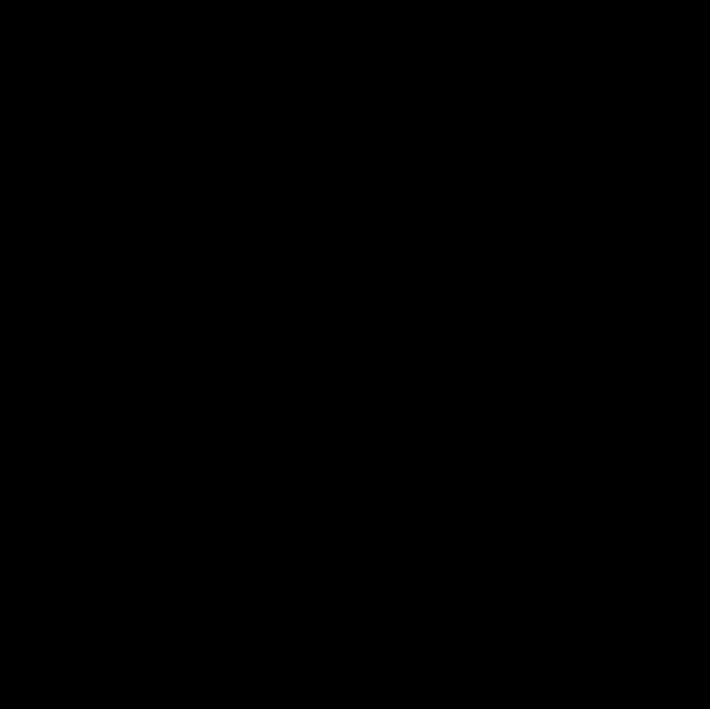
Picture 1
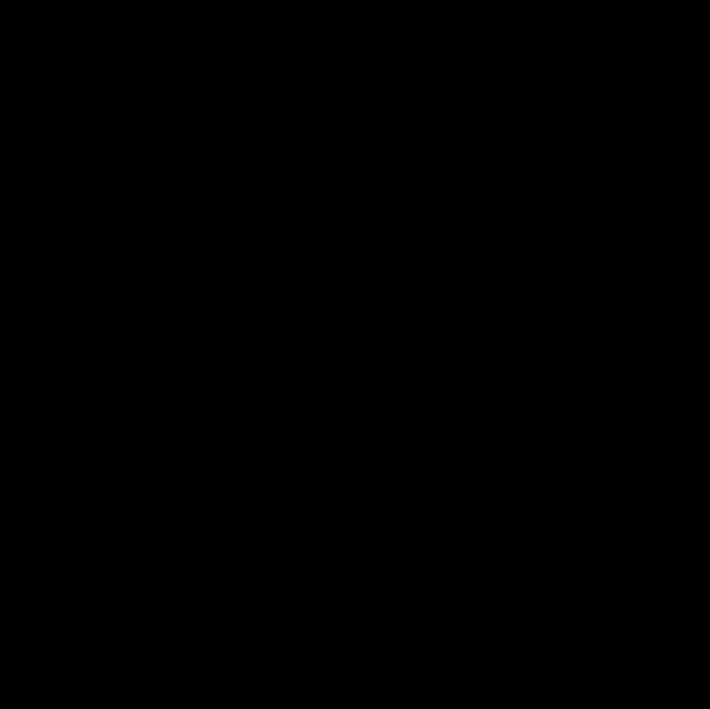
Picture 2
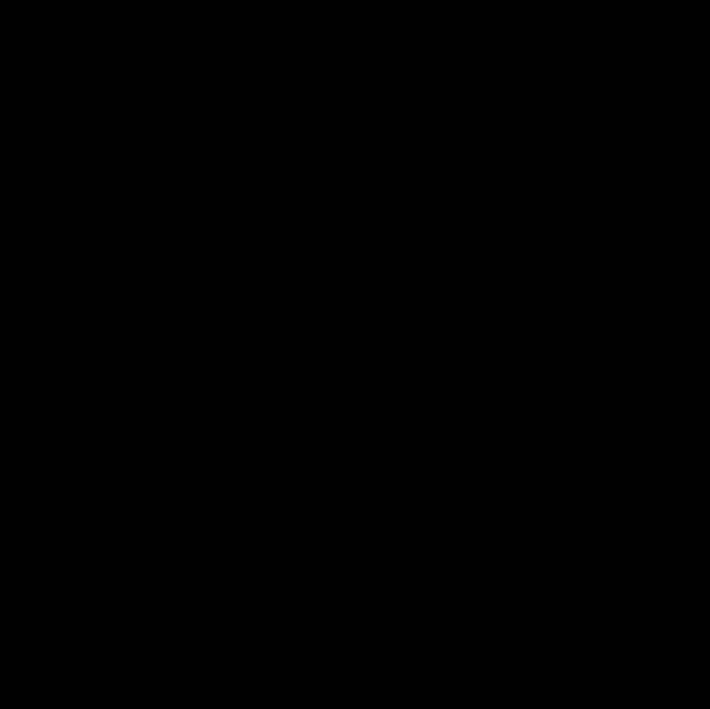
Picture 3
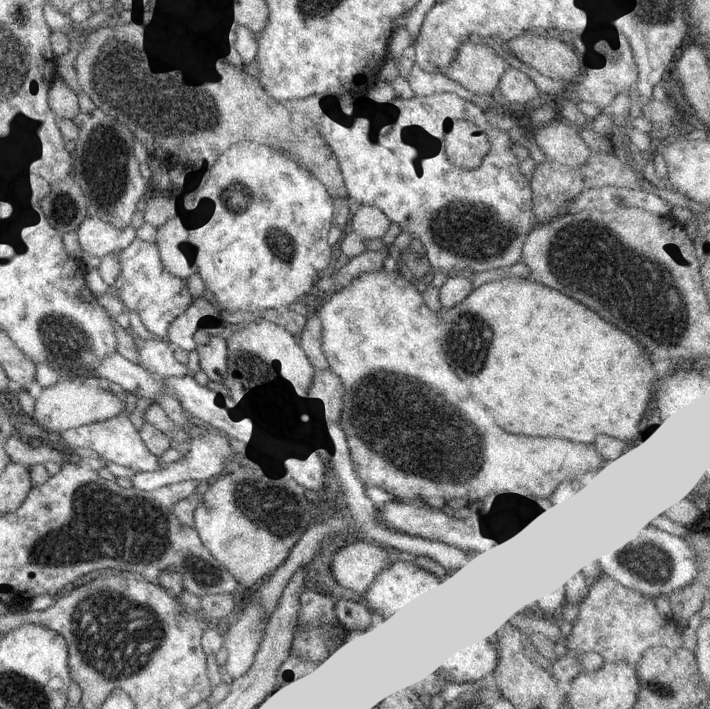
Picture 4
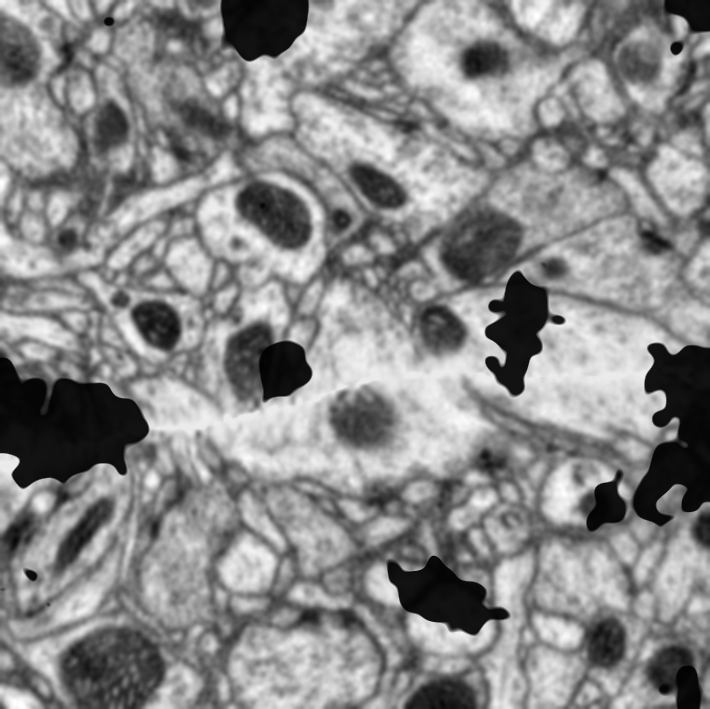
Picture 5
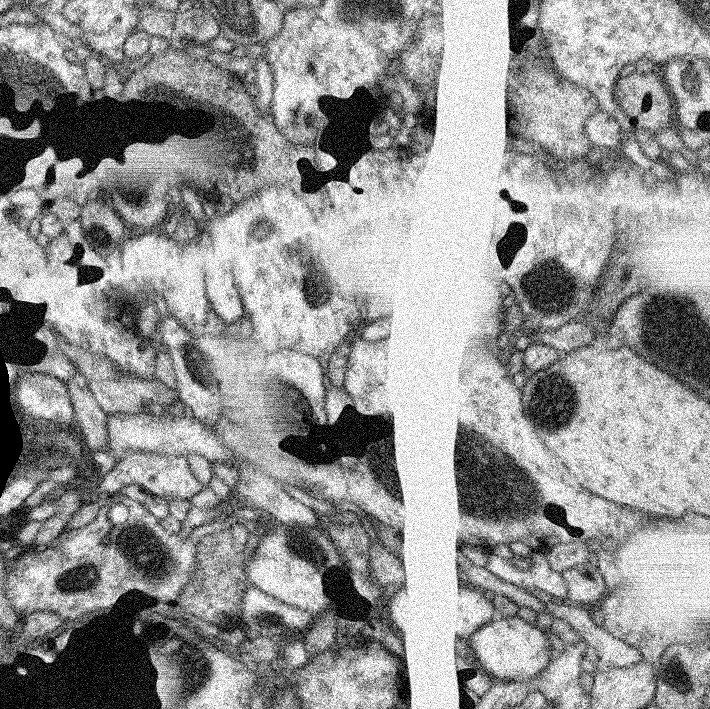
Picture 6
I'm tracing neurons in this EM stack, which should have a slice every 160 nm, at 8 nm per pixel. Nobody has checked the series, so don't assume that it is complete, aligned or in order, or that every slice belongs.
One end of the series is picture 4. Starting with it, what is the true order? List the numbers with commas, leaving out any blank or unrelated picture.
4, 6, 5

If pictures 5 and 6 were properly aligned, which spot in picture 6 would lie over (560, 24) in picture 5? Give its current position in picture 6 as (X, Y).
(614, 32)

